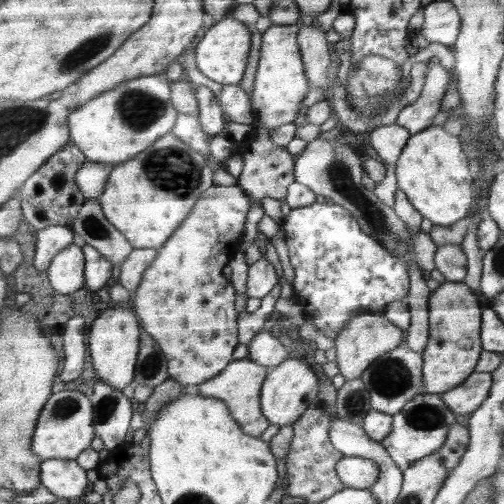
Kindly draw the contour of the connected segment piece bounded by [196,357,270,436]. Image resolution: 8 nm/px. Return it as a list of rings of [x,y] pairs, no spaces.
[[[247,357],[234,359],[216,378],[199,385],[196,390],[207,397],[224,399],[242,431],[249,435],[260,436],[270,426],[268,418],[262,414],[260,404],[260,391],[266,375],[268,375],[267,366],[262,366]]]

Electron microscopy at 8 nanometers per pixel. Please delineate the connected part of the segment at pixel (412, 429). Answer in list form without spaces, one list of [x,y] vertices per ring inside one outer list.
[[[426,392],[412,398],[400,412],[392,415],[392,420],[392,430],[384,440],[381,440],[381,445],[402,472],[416,461],[442,448],[451,426],[457,423],[455,411],[444,402],[442,394]]]

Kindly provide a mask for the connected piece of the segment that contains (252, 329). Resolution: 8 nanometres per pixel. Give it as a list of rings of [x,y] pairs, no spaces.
[[[281,282],[276,283],[272,292],[262,297],[260,307],[254,312],[238,312],[238,343],[249,345],[251,338],[263,330],[264,323],[275,310],[274,304],[280,296]]]

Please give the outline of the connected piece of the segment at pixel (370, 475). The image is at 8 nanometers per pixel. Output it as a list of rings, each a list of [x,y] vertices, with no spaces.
[[[344,455],[338,462],[338,475],[346,487],[368,489],[379,480],[380,466],[374,459]]]

